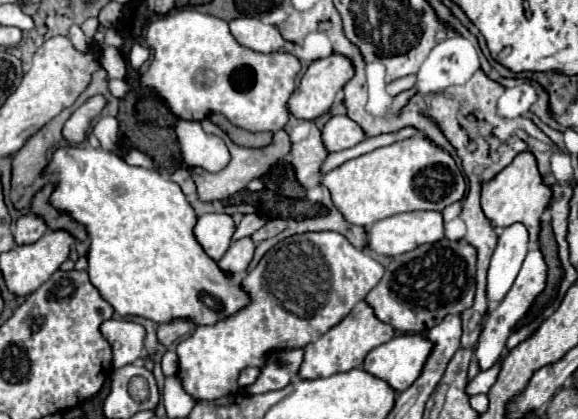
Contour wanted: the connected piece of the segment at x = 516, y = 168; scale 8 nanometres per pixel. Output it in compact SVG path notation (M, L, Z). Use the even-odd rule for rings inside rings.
M530 150L520 152L512 164L508 164L496 178L484 184L482 188L482 210L494 226L510 226L522 222L530 232L530 248L538 246L540 236L540 216L552 200L552 188L544 184L542 174L538 172L538 162Z

